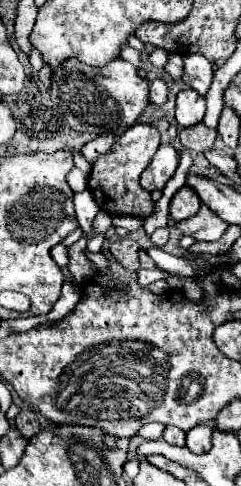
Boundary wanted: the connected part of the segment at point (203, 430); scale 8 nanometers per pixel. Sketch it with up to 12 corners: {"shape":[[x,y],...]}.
{"shape":[[197,424],[187,432],[185,446],[193,454],[211,448],[211,426]]}

